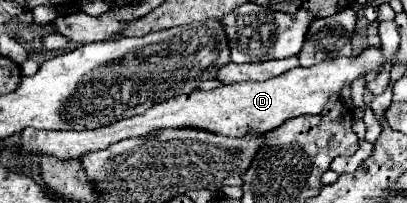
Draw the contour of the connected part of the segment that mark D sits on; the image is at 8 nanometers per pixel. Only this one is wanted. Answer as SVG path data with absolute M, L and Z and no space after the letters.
M369 45L361 49L353 57L333 57L325 59L313 67L295 67L285 71L279 77L267 81L241 81L233 85L223 85L211 91L193 91L189 95L171 97L159 105L153 105L147 113L135 115L131 119L123 119L93 131L35 131L25 129L21 137L21 145L29 153L45 153L55 155L57 159L77 159L87 151L107 149L111 143L121 141L125 137L145 137L149 133L157 133L165 127L197 127L209 129L213 133L221 133L227 137L241 137L247 131L273 131L283 125L291 117L299 115L317 115L323 111L325 103L331 95L341 95L345 85L351 85L357 77L369 73L381 73L387 61L381 45Z

